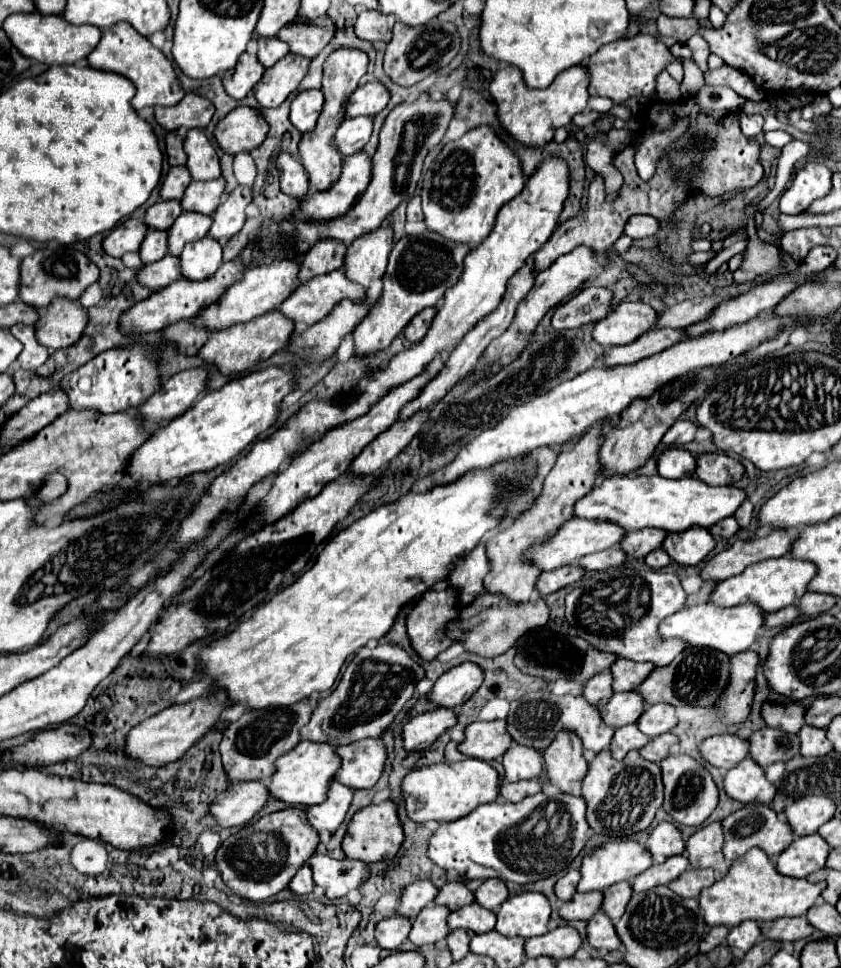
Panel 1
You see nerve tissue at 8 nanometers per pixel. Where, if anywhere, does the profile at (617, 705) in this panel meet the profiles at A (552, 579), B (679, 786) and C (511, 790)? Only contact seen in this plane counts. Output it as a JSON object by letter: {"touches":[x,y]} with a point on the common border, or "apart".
{"A":"apart","B":"apart","C":"apart"}

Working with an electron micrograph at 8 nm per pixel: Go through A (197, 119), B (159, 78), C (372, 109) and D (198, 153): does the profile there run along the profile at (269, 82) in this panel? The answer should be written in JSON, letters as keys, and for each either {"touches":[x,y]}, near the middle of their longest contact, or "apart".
{"A":"apart","B":"apart","C":"apart","D":"apart"}

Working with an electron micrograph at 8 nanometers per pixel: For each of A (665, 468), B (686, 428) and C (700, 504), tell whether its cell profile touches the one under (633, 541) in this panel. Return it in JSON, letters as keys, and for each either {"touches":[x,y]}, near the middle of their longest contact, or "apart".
{"A":"apart","B":"apart","C":{"touches":[647,527]}}

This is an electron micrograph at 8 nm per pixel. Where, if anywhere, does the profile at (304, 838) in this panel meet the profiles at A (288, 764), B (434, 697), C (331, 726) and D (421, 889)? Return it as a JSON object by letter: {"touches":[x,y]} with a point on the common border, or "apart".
{"A":{"touches":[298,806]},"B":"apart","C":"apart","D":"apart"}

